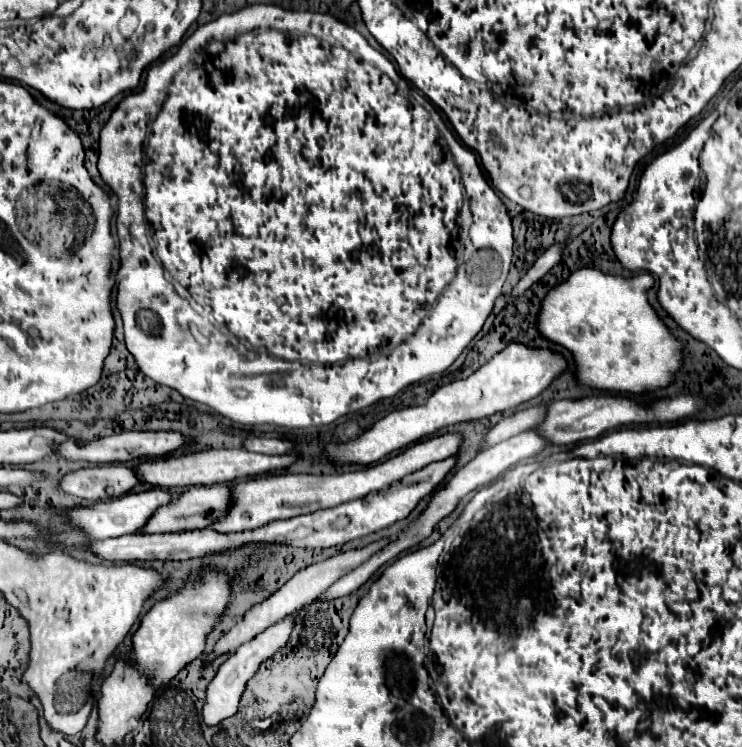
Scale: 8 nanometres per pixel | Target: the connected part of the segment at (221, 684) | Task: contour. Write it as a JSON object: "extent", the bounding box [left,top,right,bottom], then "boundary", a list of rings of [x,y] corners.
{"extent":[204,614,294,726],"boundary":[[[292,614],[292,616],[286,616],[284,620],[276,622],[276,624],[270,626],[268,630],[260,632],[260,634],[258,634],[256,638],[252,638],[250,642],[242,644],[242,646],[236,650],[236,654],[230,656],[230,658],[218,668],[218,674],[214,676],[214,680],[212,680],[210,686],[208,686],[208,696],[206,696],[206,706],[204,706],[204,722],[206,722],[206,724],[218,726],[224,718],[236,714],[236,710],[238,710],[238,700],[240,700],[240,696],[242,696],[242,692],[244,692],[246,682],[254,676],[254,672],[258,670],[258,666],[260,666],[264,660],[272,658],[274,652],[288,642],[288,636],[290,636],[290,632],[292,632],[292,626],[294,626],[294,614]]]}

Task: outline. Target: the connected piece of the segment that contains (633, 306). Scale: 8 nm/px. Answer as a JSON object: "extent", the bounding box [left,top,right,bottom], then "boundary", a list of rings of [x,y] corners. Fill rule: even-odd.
{"extent":[538,268,682,394],"boundary":[[[580,268],[546,294],[538,314],[538,330],[542,336],[562,344],[574,354],[580,384],[600,390],[622,390],[622,394],[640,394],[668,386],[674,380],[674,374],[682,364],[682,344],[668,332],[646,298],[646,290],[652,284],[654,280],[646,272],[632,280],[624,280],[620,276],[602,274],[598,268]]]}

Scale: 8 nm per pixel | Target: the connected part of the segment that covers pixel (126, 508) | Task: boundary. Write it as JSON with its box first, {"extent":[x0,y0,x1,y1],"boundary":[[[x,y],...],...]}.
{"extent":[68,488,174,540],"boundary":[[[146,488],[146,490],[136,492],[136,494],[124,494],[122,498],[116,498],[112,502],[98,502],[92,506],[72,508],[68,512],[68,518],[74,526],[82,528],[84,532],[88,532],[96,540],[118,538],[124,534],[138,534],[144,528],[144,524],[148,524],[148,520],[152,518],[152,512],[156,512],[158,508],[168,506],[172,502],[174,502],[174,494],[164,492],[160,488]]]}

